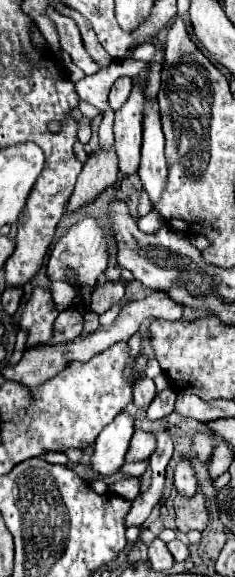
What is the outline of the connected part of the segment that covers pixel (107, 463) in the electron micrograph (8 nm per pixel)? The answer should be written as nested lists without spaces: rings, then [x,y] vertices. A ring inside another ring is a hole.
[[[129,412],[117,414],[117,418],[107,424],[93,444],[93,456],[89,468],[99,476],[113,476],[121,470],[125,462],[125,450],[133,436],[133,416]]]

